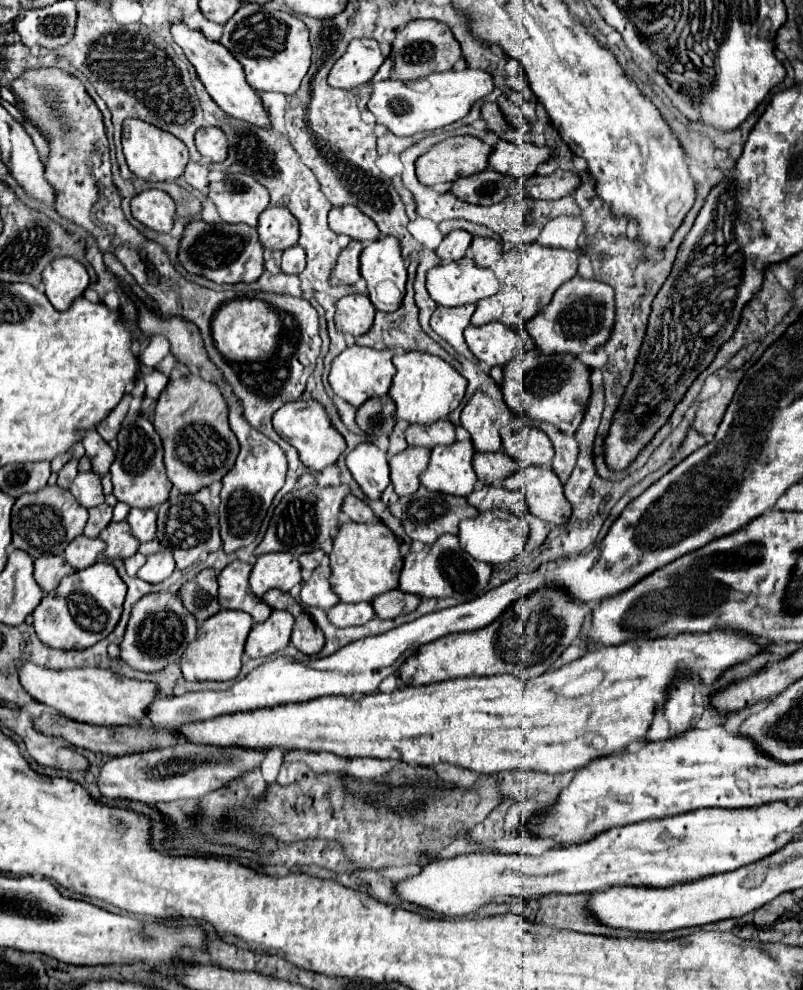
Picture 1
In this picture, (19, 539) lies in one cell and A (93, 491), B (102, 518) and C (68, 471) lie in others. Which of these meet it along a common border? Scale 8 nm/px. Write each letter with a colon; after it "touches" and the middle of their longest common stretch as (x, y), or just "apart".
A: touches (77, 499)
B: touches (87, 521)
C: touches (62, 487)

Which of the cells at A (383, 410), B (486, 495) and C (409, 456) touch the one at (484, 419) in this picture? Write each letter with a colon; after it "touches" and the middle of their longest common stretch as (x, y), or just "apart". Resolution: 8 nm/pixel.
A: apart
B: apart
C: apart

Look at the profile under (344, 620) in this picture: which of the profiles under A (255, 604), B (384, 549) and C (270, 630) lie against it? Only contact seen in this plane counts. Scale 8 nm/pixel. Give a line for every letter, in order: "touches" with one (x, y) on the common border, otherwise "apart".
A: apart
B: touches (356, 602)
C: apart

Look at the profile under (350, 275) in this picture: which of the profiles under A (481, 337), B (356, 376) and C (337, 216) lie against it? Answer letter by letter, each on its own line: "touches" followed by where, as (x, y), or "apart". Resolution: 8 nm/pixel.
A: apart
B: apart
C: touches (358, 241)

